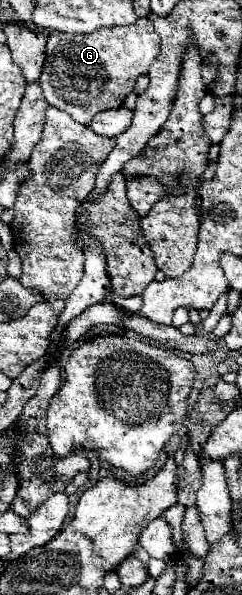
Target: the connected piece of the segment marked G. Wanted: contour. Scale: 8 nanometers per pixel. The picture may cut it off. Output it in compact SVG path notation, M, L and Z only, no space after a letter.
M137 19L127 27L101 27L85 35L53 31L39 85L49 105L69 113L77 123L89 125L99 111L123 105L137 77L149 71L155 55L159 55L159 35L149 19Z

